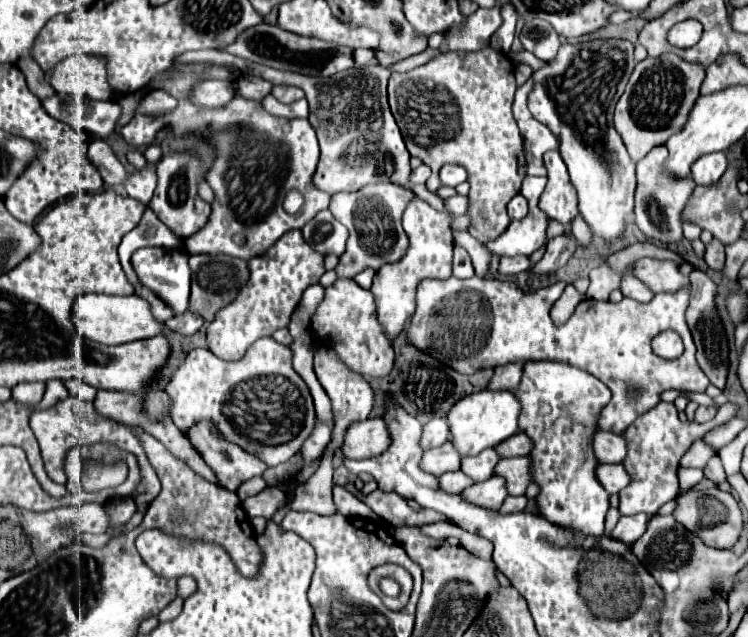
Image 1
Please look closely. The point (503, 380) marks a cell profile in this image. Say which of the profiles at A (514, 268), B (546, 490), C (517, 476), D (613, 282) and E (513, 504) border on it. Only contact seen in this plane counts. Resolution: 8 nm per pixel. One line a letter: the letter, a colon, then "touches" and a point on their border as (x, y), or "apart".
A: apart
B: touches (520, 379)
C: apart
D: apart
E: apart

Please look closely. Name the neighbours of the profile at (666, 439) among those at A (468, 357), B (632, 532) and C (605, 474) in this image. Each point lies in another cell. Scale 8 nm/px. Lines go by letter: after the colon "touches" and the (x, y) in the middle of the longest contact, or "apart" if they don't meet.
A: touches (639, 415)
B: touches (636, 513)
C: touches (629, 479)

